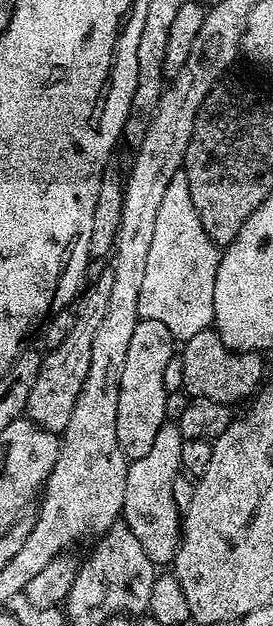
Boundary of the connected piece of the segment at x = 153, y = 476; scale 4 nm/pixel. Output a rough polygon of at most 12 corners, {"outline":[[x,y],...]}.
{"outline":[[158,428],[131,459],[122,521],[146,556],[171,563],[182,537],[176,507],[184,438]]}

